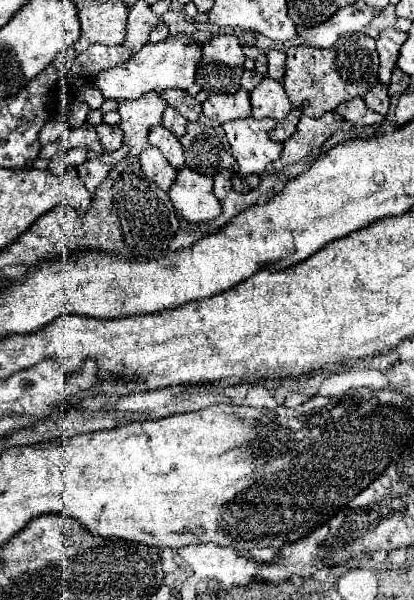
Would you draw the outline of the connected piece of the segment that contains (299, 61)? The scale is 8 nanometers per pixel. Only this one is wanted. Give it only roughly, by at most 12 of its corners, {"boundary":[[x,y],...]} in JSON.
{"boundary":[[375,40],[287,50],[285,92],[319,118],[377,84]]}

